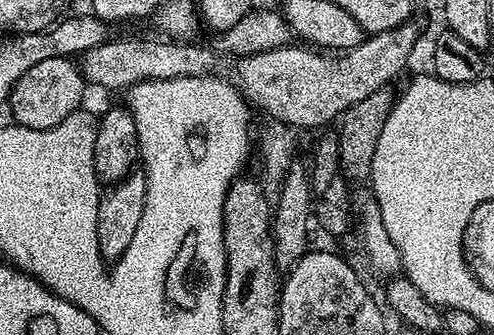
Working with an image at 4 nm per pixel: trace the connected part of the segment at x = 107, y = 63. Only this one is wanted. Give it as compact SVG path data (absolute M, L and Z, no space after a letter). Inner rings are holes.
M111 39L105 41L100 47L92 47L86 53L81 54L80 68L82 70L83 77L91 86L99 85L102 89L122 89L122 91L129 90L130 86L140 83L141 81L163 81L164 79L180 79L181 77L204 77L215 72L214 69L218 65L218 57L210 49L205 49L202 45L190 45L194 43L187 43L182 39L161 39L162 41L117 41L117 39Z

